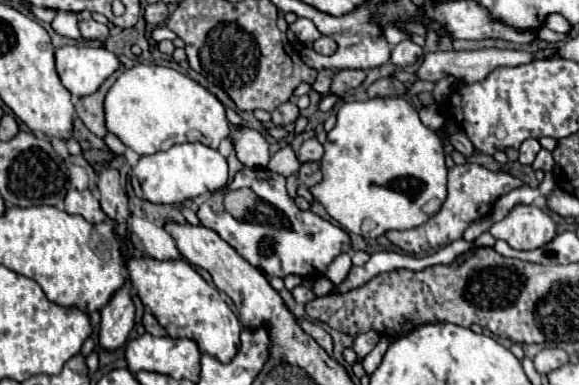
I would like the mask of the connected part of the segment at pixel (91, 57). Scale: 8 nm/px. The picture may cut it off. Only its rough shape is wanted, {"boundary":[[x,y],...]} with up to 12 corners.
{"boundary":[[66,45],[56,71],[74,97],[96,93],[118,67],[104,47]]}

